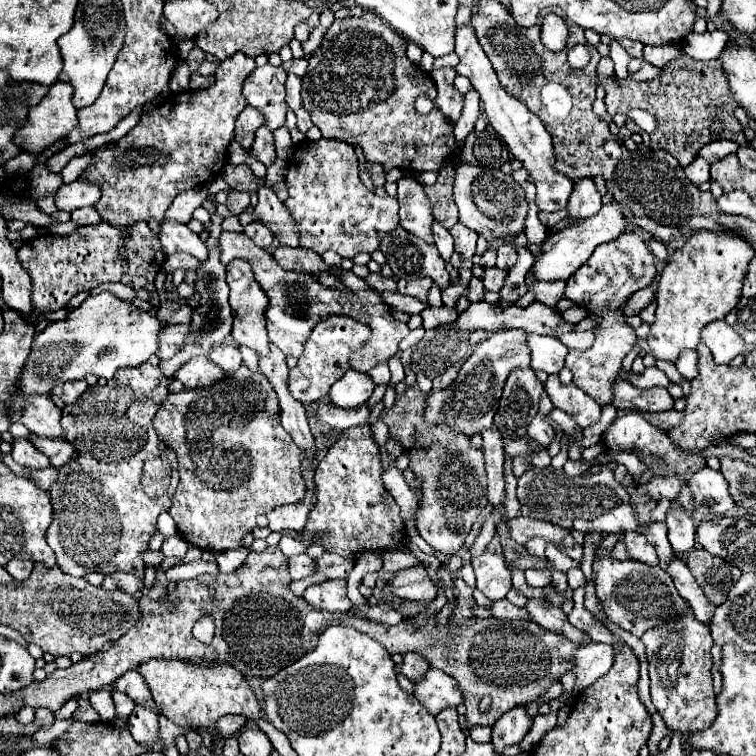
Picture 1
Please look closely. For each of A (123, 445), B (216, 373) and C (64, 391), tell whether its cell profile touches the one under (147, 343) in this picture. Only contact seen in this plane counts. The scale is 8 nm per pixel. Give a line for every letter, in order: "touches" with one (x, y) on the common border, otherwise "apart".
A: touches (126, 366)
B: apart
C: touches (64, 381)

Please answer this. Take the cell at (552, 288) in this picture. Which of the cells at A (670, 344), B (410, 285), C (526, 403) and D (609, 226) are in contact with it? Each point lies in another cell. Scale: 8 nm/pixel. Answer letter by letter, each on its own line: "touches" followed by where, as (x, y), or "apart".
A: apart
B: apart
C: apart
D: touches (546, 280)

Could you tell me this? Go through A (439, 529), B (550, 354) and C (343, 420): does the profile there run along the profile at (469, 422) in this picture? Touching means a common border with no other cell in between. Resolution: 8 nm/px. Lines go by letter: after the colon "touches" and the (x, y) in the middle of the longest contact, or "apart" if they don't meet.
A: touches (440, 424)
B: touches (528, 349)
C: apart

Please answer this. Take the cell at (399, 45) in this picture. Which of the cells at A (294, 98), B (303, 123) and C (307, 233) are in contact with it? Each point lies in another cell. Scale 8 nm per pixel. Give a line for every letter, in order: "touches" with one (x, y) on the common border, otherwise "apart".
A: touches (301, 91)
B: touches (309, 114)
C: touches (339, 139)

